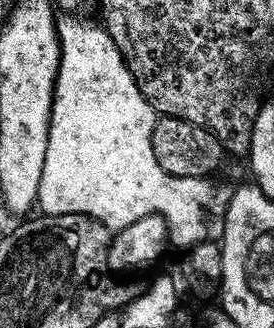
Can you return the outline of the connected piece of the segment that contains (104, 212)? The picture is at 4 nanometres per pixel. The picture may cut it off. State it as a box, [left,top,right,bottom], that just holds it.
[38,16,217,248]

